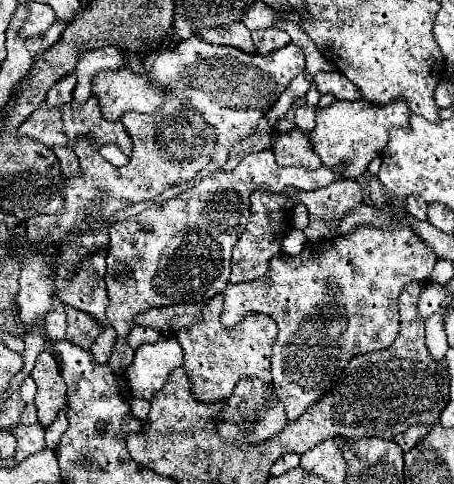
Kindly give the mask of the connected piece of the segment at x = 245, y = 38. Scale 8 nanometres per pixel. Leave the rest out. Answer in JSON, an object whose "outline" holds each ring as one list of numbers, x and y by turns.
{"outline":[[242,21,231,23,226,29,206,29,200,31,202,39,208,43,216,43,216,45,224,45,242,49,246,53,256,53,254,51,254,43,252,43,251,32,245,27]]}

